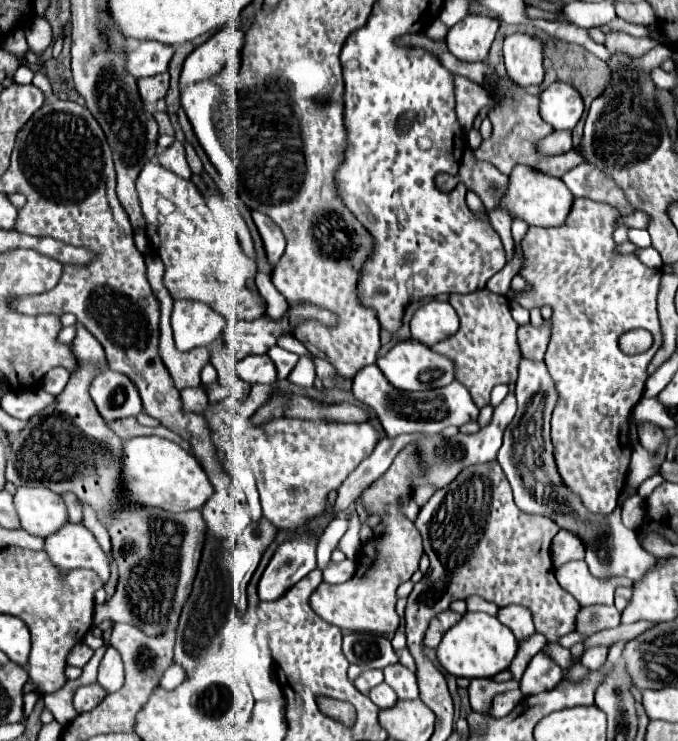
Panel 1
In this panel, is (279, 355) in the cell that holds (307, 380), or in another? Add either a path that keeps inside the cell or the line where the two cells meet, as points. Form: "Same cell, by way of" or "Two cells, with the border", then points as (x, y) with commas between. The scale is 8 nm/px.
Two cells, with the border (288, 379), (290, 372), (292, 372), (292, 370), (296, 367), (299, 357)

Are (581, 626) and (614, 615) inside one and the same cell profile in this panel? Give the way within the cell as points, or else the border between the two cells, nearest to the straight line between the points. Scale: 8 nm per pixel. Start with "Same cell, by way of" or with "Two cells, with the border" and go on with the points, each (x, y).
Same cell, by way of (599, 623)

